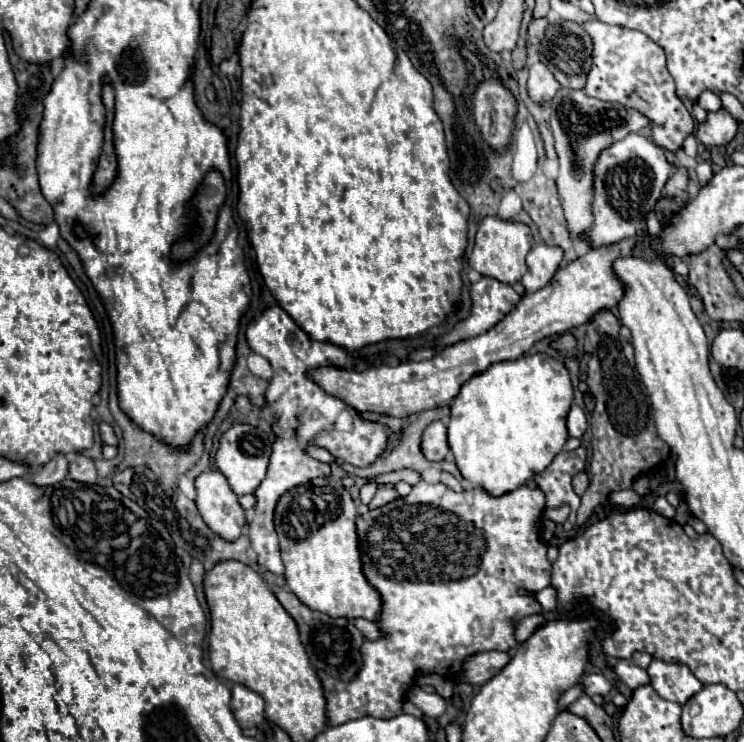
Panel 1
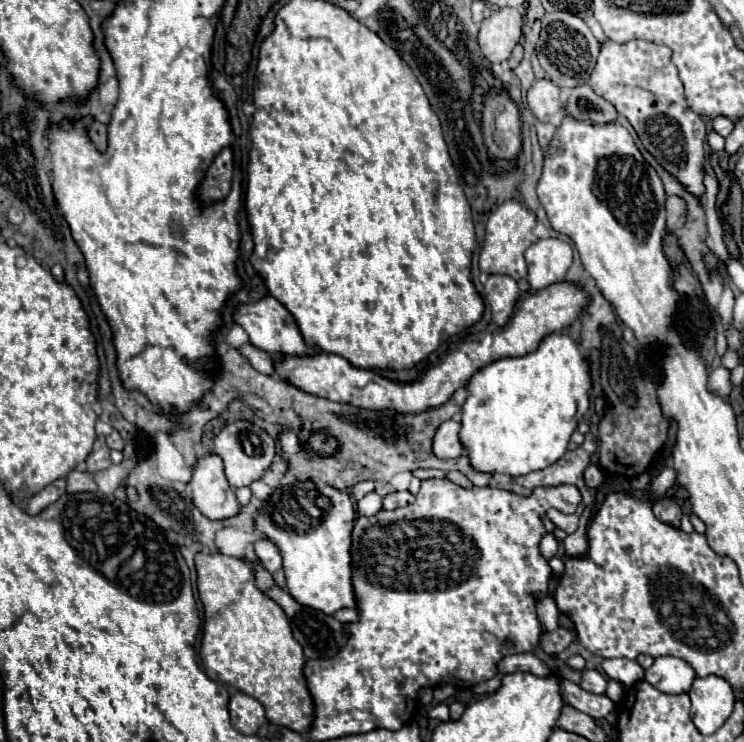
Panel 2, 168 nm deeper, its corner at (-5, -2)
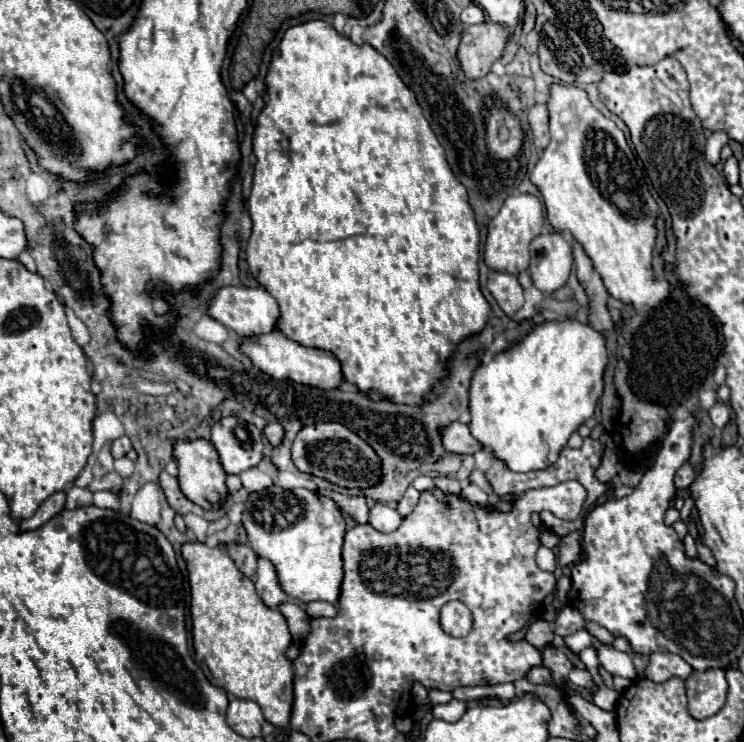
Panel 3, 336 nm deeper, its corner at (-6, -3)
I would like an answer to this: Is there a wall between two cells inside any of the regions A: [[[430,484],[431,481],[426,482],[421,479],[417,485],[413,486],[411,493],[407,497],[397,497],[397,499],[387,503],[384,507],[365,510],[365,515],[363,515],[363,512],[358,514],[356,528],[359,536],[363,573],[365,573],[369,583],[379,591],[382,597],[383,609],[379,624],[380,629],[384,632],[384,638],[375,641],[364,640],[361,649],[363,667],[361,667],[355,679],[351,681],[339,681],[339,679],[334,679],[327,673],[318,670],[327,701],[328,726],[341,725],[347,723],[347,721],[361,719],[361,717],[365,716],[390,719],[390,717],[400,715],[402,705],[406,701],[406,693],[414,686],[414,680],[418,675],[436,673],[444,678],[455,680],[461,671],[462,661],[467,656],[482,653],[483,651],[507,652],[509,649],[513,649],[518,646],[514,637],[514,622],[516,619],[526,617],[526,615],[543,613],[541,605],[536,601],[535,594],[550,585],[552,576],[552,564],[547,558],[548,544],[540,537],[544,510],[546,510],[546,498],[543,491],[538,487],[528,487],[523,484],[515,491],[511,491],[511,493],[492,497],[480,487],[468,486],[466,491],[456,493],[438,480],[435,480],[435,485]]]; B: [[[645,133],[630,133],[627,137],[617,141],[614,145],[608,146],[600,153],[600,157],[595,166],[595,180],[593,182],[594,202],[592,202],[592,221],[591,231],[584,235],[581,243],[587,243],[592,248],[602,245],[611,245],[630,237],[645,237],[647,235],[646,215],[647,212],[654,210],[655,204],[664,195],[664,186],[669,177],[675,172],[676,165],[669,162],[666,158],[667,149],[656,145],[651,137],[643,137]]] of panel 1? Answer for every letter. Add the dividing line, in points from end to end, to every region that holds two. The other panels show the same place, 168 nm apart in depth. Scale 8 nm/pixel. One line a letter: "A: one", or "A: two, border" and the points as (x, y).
A: one
B: one

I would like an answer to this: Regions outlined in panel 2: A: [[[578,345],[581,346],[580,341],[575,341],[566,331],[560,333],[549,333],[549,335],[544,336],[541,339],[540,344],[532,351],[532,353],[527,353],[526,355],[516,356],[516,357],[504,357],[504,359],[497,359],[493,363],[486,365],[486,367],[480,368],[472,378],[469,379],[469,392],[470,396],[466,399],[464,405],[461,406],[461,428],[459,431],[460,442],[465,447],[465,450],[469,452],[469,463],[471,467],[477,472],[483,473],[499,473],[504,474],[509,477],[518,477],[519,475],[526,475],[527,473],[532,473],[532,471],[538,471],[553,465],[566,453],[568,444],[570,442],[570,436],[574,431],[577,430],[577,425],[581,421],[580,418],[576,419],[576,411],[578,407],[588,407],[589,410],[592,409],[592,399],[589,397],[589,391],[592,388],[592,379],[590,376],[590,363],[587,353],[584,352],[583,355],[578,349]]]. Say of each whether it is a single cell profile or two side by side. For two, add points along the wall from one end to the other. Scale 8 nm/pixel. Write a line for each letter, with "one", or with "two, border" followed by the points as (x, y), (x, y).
A: one

